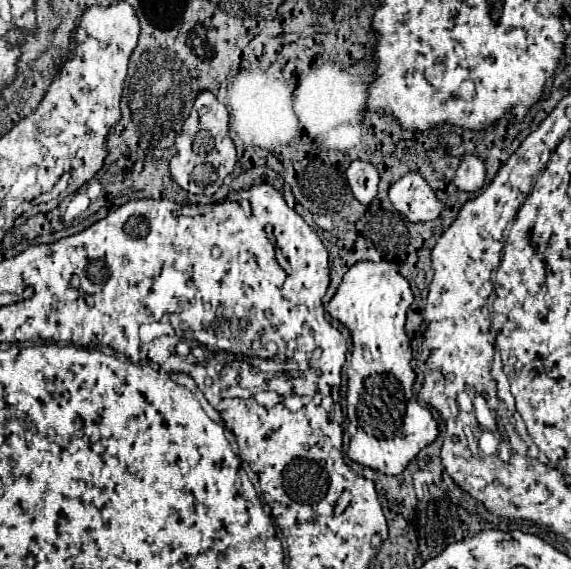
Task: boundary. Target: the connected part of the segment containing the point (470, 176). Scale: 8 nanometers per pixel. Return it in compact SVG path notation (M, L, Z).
M462 154L460 156L460 166L456 170L456 188L464 190L464 192L476 192L478 188L482 188L486 178L486 168L484 168L484 160L474 156L474 154Z

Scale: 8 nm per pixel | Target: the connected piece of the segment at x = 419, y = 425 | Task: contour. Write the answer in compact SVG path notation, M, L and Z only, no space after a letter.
M356 262L338 286L332 300L326 304L326 312L340 320L352 334L352 360L348 366L348 420L350 420L350 448L348 458L382 474L398 476L404 472L408 462L438 436L438 424L432 418L428 408L422 408L414 394L412 384L416 372L410 366L412 348L410 338L404 332L406 310L412 304L414 296L408 280L390 264L390 262Z

